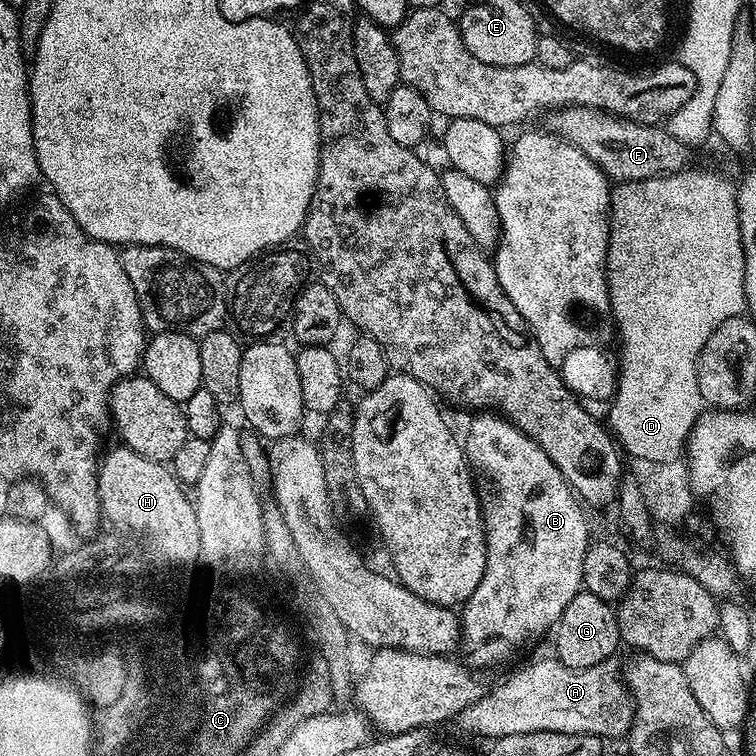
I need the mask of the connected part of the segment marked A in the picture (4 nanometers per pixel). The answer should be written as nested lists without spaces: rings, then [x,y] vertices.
[[[555,658],[536,660],[518,669],[505,684],[485,691],[478,702],[466,706],[466,710],[454,717],[454,724],[464,732],[488,736],[489,741],[531,732],[627,737],[634,721],[634,705],[616,663],[611,659],[598,666],[571,668]]]

